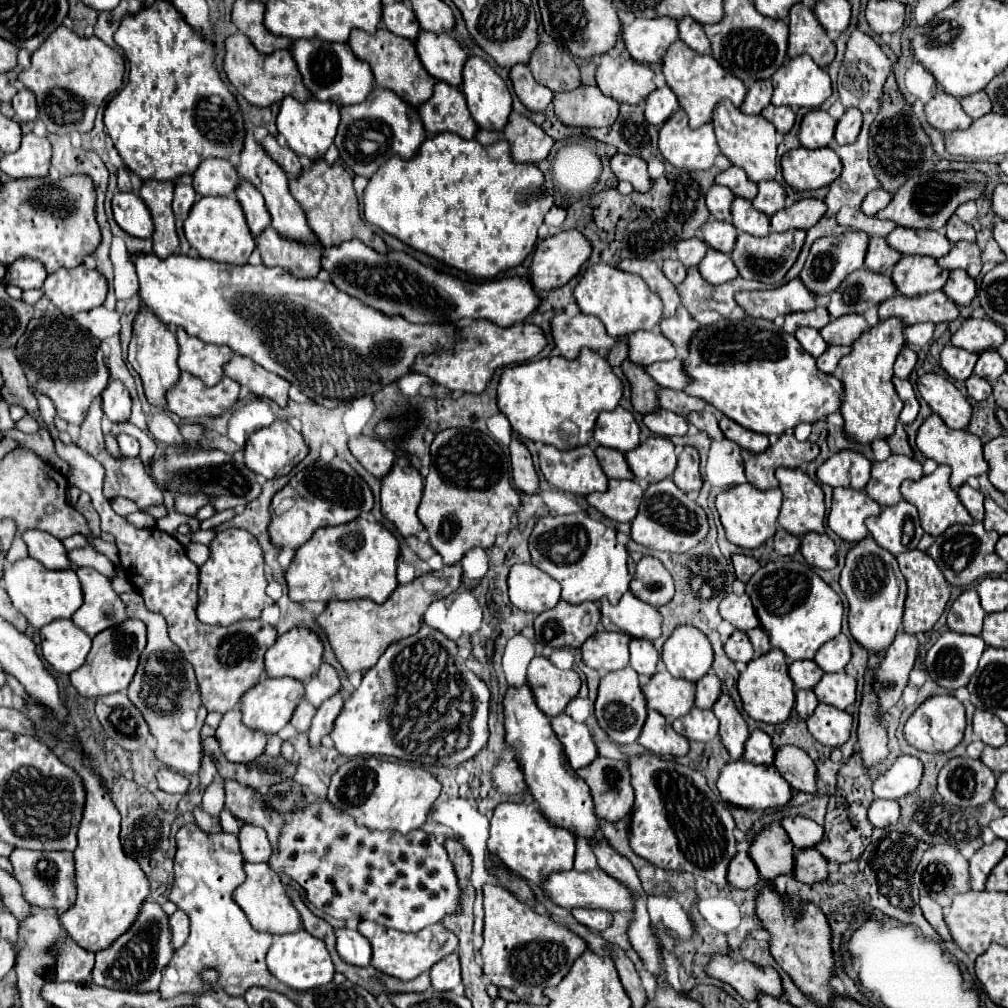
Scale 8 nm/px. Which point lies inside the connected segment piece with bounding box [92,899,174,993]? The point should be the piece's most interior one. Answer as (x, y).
(140, 954)

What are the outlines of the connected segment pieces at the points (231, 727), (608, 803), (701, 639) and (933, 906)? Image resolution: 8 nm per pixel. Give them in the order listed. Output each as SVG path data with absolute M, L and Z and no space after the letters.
M238 709L224 713L220 727L216 729L216 739L222 747L222 753L232 763L254 761L260 753L264 753L266 745L266 733L248 729L242 723L242 713Z
M596 757L590 765L578 769L578 775L588 783L600 819L620 821L632 811L634 789L624 761Z
M676 627L674 633L668 637L664 643L662 651L662 661L664 667L674 675L674 677L684 677L686 681L696 683L702 677L694 675L706 675L712 667L712 647L708 637L696 629L696 627Z
M924 895L924 897L920 897L920 909L922 909L926 921L936 929L936 933L938 933L944 941L952 941L950 931L948 931L948 927L946 927L946 923L944 923L942 907L940 907L936 901L932 901L932 897L926 897L926 895Z

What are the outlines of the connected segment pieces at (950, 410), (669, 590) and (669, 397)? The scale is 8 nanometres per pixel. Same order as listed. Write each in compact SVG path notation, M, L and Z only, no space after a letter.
M924 373L918 379L918 391L920 391L920 397L932 407L936 415L942 417L942 421L950 429L968 427L972 407L946 377L936 373Z
M642 557L636 565L634 579L630 581L630 591L654 607L666 605L674 597L672 575L658 559Z
M658 389L658 403L662 409L678 413L678 415L688 415L692 411L702 411L706 403L702 399L690 397L684 391L674 391L674 389Z

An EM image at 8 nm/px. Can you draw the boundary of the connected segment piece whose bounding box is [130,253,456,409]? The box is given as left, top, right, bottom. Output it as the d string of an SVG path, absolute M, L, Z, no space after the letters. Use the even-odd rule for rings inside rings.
M132 253L130 261L138 275L138 297L162 323L184 327L188 335L200 337L206 343L230 345L236 355L248 357L266 371L284 377L328 409L350 403L362 395L378 393L388 383L410 373L410 365L418 353L452 349L456 341L454 325L414 325L402 317L386 317L356 297L336 289L332 281L322 281L318 277L298 279L280 267L248 263L222 265L186 255L160 259L154 253ZM326 337L330 343L336 343L336 347L326 347Z

